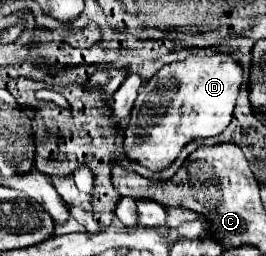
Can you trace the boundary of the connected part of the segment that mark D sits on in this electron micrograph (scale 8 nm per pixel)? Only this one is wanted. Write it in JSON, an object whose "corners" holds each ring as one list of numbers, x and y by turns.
{"corners":[[225,52,163,66,145,86,141,86,141,94,133,104,123,130,125,158,153,172,161,172,179,158,189,142,219,136,233,118,235,100,243,82,241,74,243,68]]}

